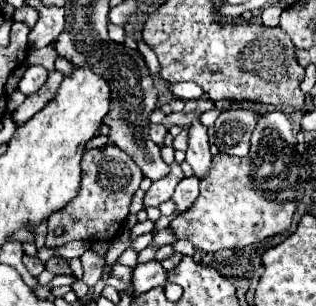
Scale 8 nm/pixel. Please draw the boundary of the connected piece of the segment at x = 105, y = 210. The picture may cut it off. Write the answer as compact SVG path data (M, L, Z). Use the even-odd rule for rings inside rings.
M106 145L100 149L88 149L82 155L82 189L78 197L74 197L66 207L48 217L46 245L54 249L74 239L84 241L116 239L116 233L122 229L126 221L132 195L140 187L140 181L142 181L140 169L136 169L132 157L128 157L128 153L124 153L120 147ZM58 227L64 229L62 235L54 233Z

